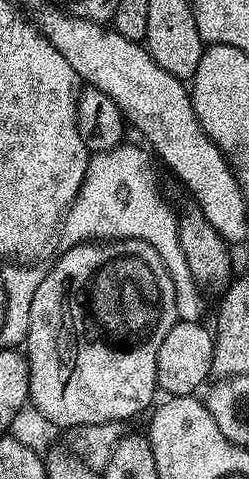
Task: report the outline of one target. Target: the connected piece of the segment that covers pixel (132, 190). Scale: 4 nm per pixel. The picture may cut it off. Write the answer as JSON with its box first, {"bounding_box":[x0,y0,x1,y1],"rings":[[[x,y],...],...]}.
{"bounding_box":[61,144,205,322],"rings":[[[120,144],[111,150],[88,157],[85,180],[62,219],[61,238],[63,234],[64,243],[67,244],[117,238],[136,238],[149,244],[149,248],[153,248],[157,251],[157,256],[161,256],[173,280],[178,321],[198,322],[204,317],[205,294],[189,272],[189,264],[185,264],[177,213],[175,214],[174,208],[163,199],[163,194],[159,191],[159,178],[155,175],[156,163],[152,155],[142,145],[127,145]]]}

